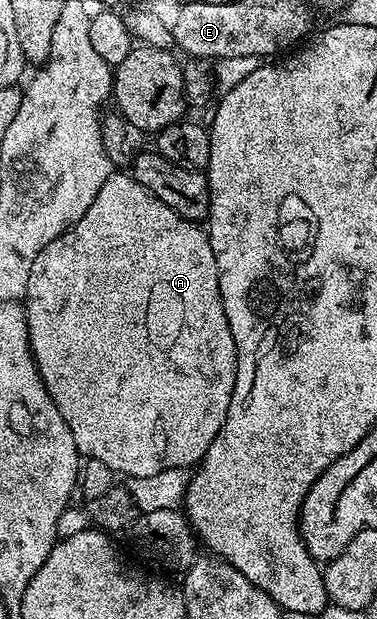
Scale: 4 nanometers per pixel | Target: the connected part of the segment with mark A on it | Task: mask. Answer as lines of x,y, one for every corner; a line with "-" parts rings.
113,173
104,182
102,189
98,189
94,205
86,209
81,219
66,233
62,233
62,237
50,241
50,245
46,245
38,257
34,257
22,306
28,315
28,340
32,346
36,371
42,377
54,405
58,405
58,413
62,413
66,425
70,425
70,433
74,433
74,445
85,460
93,459
128,479
154,477
154,473
162,473
162,469
192,469
199,464
206,449
210,449
210,441
214,441
214,437
218,437
218,429
222,429
236,384
236,346
218,289
218,265
214,249
210,249
207,230
200,223
178,217
170,205
158,201
154,193
138,185
131,174

